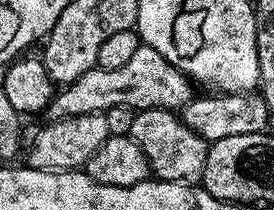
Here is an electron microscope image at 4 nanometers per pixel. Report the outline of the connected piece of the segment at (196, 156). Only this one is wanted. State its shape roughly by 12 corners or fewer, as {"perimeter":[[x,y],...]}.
{"perimeter":[[175,110],[137,111],[132,140],[159,182],[196,185],[209,140]]}

